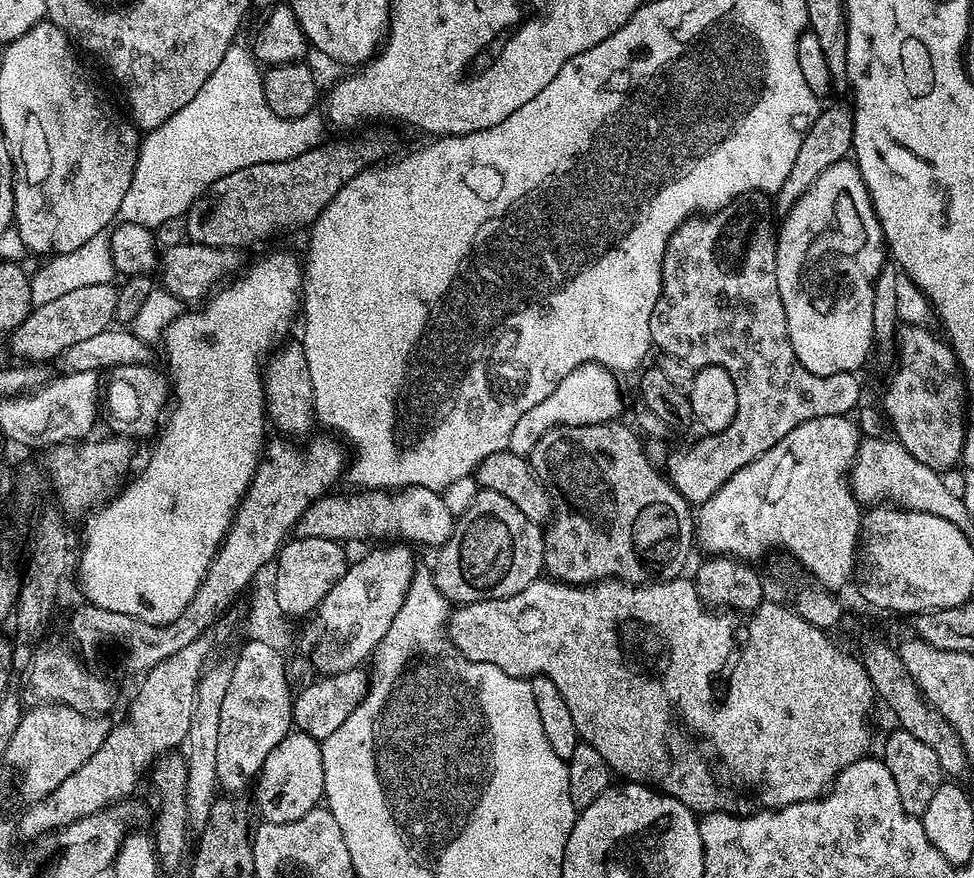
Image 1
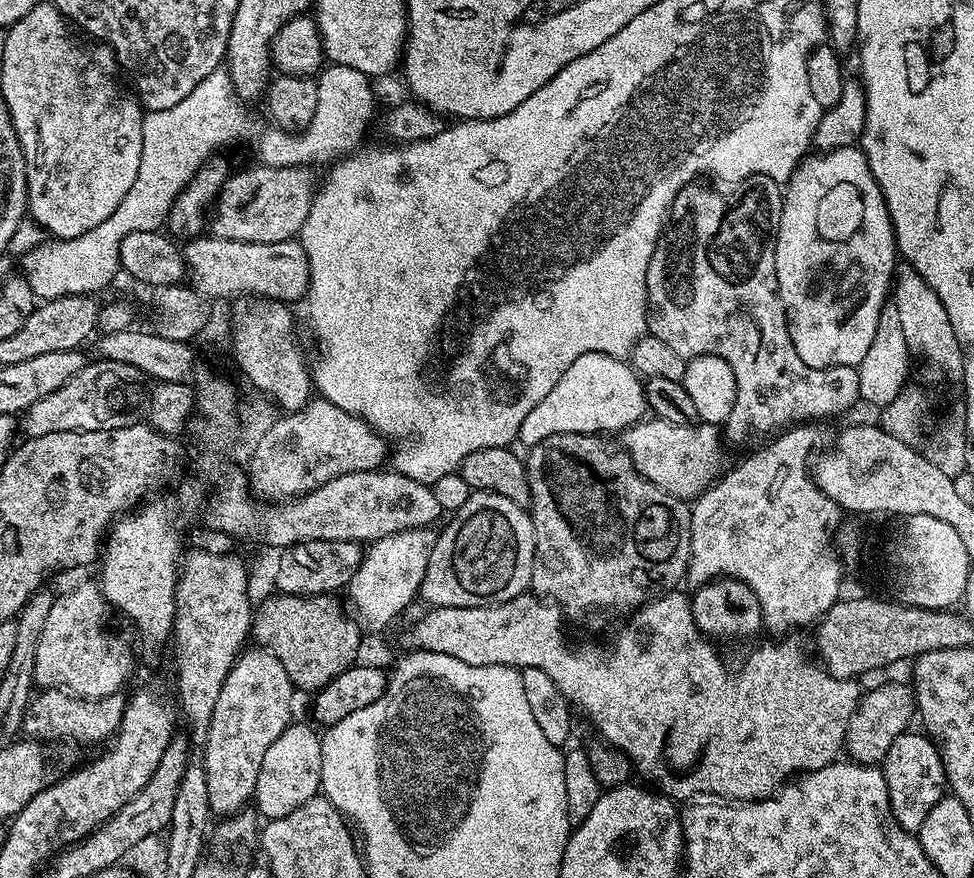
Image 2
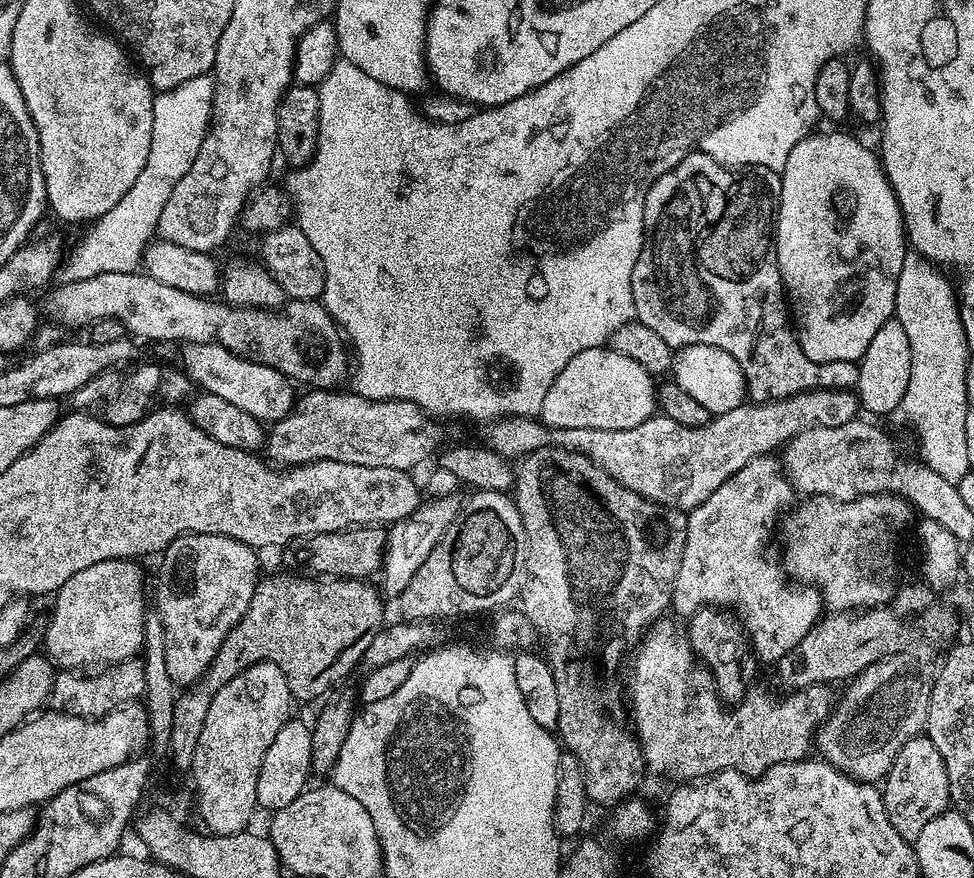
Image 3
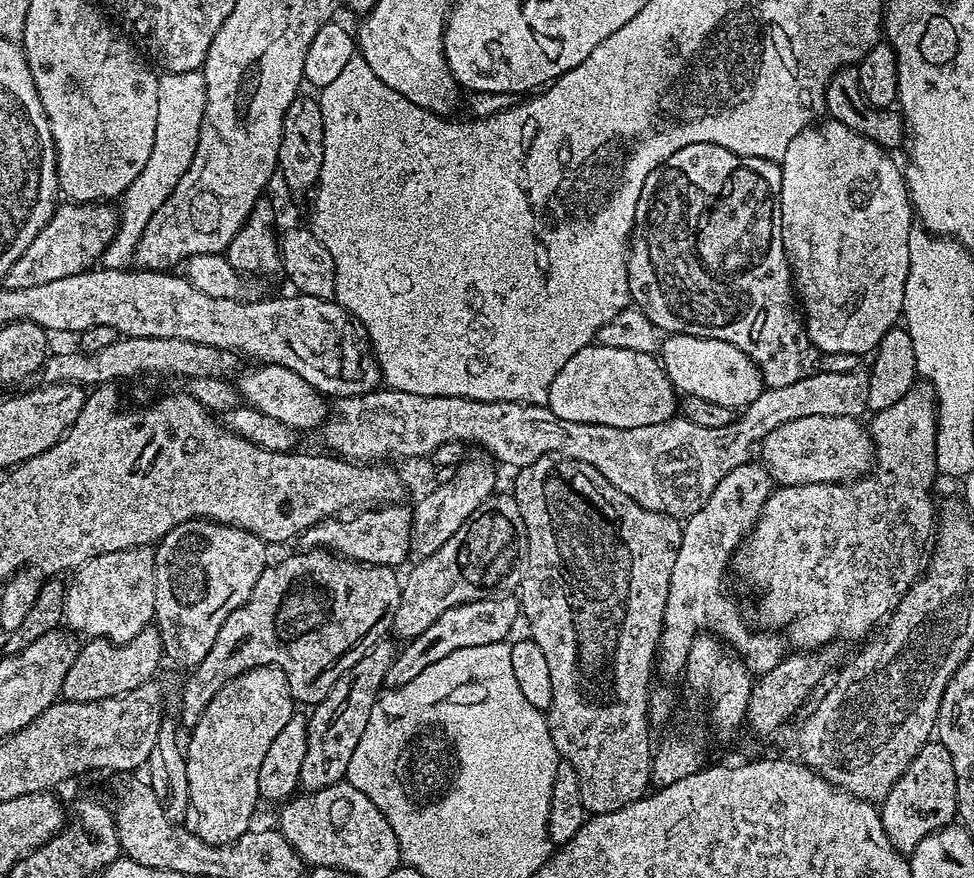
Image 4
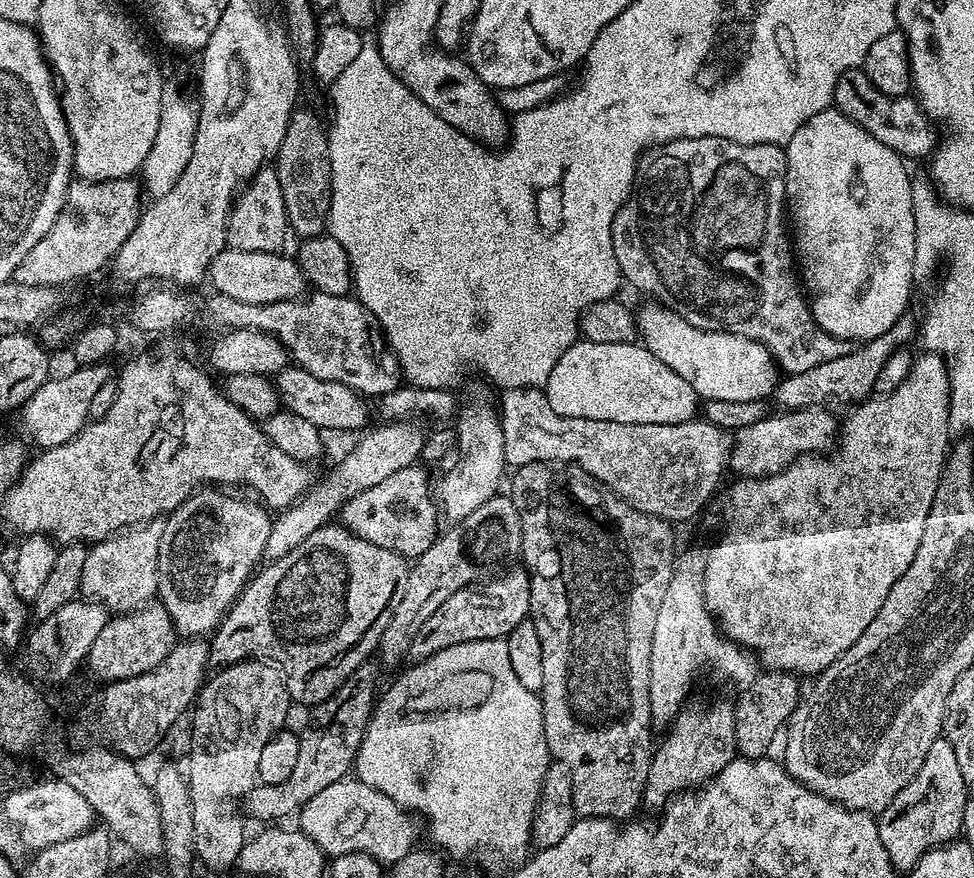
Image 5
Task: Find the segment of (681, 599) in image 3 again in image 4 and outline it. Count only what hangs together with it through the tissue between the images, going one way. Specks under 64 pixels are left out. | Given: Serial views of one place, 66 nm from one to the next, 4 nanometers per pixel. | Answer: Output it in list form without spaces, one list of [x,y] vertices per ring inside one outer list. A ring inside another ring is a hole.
[[[749,462],[734,466],[734,470],[714,486],[714,494],[706,498],[702,510],[683,521],[684,533],[678,546],[678,558],[674,558],[674,570],[670,570],[670,594],[666,594],[666,614],[658,645],[659,671],[661,668],[664,672],[683,673],[692,639],[700,632],[712,632],[726,642],[734,642],[736,651],[753,677],[766,674],[766,670],[774,670],[774,666],[784,659],[785,637],[772,630],[752,632],[739,606],[724,589],[724,575],[730,572],[736,549],[756,524],[773,487],[774,481],[763,464]]]

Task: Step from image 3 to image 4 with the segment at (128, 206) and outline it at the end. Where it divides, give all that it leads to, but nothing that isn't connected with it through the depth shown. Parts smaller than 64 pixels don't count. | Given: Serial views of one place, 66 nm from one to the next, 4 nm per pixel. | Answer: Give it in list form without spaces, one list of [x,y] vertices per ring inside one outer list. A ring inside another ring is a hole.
[[[164,72],[158,79],[158,126],[154,129],[154,150],[150,159],[142,166],[142,174],[125,190],[118,204],[120,227],[116,237],[110,242],[102,257],[103,267],[128,268],[136,255],[136,246],[146,230],[146,222],[154,218],[154,210],[162,207],[162,202],[170,198],[178,178],[186,174],[194,158],[196,143],[200,137],[200,123],[204,113],[204,73]]]

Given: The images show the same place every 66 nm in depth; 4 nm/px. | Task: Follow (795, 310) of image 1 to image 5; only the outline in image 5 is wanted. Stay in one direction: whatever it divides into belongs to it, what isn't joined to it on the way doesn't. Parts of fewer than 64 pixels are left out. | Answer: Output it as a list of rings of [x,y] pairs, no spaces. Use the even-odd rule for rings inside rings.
[[[829,106],[814,117],[808,119],[794,130],[794,138],[790,138],[784,153],[786,158],[786,212],[790,217],[790,232],[794,237],[794,256],[798,261],[798,272],[802,277],[803,287],[810,301],[812,316],[818,322],[826,334],[830,334],[839,340],[851,340],[853,342],[867,342],[886,334],[897,324],[905,319],[908,308],[908,299],[912,296],[912,284],[914,285],[914,246],[916,245],[916,227],[914,226],[914,206],[912,205],[913,177],[908,176],[909,166],[906,160],[878,142],[873,134],[866,134],[857,123],[850,121],[844,114]]]

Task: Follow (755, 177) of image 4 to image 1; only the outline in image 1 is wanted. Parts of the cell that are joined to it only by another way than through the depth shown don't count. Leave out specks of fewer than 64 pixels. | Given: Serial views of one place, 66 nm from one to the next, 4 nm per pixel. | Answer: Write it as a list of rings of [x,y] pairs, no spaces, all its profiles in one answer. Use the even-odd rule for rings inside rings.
[[[748,202],[733,203],[729,207],[720,209],[719,212],[705,215],[703,218],[689,218],[672,235],[664,251],[662,266],[660,267],[660,297],[654,306],[654,314],[650,314],[650,338],[657,349],[661,348],[661,353],[664,356],[673,356],[675,360],[686,362],[686,366],[690,366],[694,370],[706,366],[722,366],[722,370],[726,370],[726,374],[730,374],[730,378],[734,378],[734,390],[738,394],[738,410],[734,414],[734,422],[730,422],[730,426],[726,426],[726,430],[704,438],[708,440],[698,441],[692,450],[674,453],[668,460],[668,472],[666,468],[668,483],[676,488],[678,494],[692,506],[706,503],[726,481],[734,478],[734,474],[738,474],[738,470],[742,470],[742,466],[750,466],[750,462],[754,462],[754,458],[766,454],[766,450],[770,450],[770,446],[778,446],[778,442],[782,442],[782,438],[786,438],[786,434],[790,434],[790,430],[794,430],[794,426],[802,426],[802,422],[810,422],[810,418],[848,416],[855,413],[862,404],[862,401],[860,401],[859,380],[861,377],[859,375],[843,372],[837,376],[815,376],[810,374],[810,370],[806,370],[806,366],[802,366],[802,362],[798,362],[798,358],[794,354],[794,346],[790,346],[790,334],[786,326],[786,310],[782,310],[782,298],[778,294],[778,270],[776,269],[777,229],[774,224],[768,221],[768,208],[766,205],[744,203]]]

